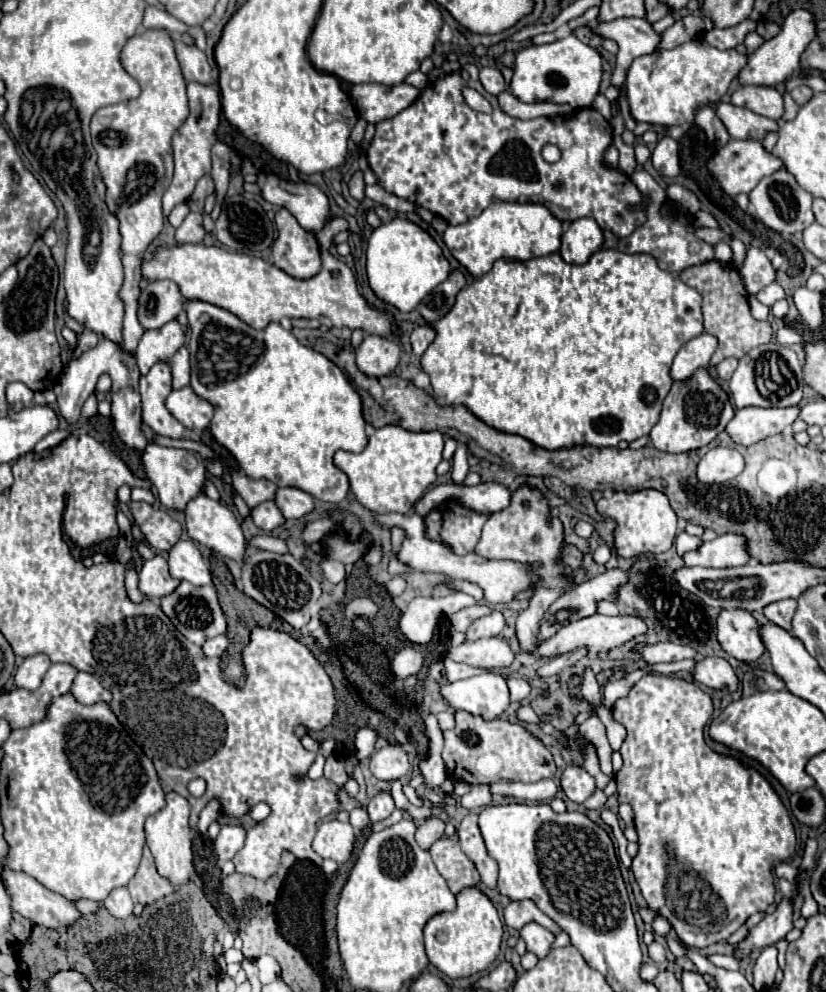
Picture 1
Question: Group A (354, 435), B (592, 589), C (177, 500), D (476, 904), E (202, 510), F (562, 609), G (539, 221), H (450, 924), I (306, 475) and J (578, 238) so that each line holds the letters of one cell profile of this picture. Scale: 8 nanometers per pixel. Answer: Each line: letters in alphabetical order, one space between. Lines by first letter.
A I
B F
C
D H
E
G
J

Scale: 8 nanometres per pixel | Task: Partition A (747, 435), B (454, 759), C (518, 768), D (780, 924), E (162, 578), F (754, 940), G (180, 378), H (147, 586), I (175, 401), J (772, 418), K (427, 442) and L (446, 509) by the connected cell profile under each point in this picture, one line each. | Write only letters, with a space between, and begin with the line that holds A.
A J
B C
D F
E H
G
I
K
L

